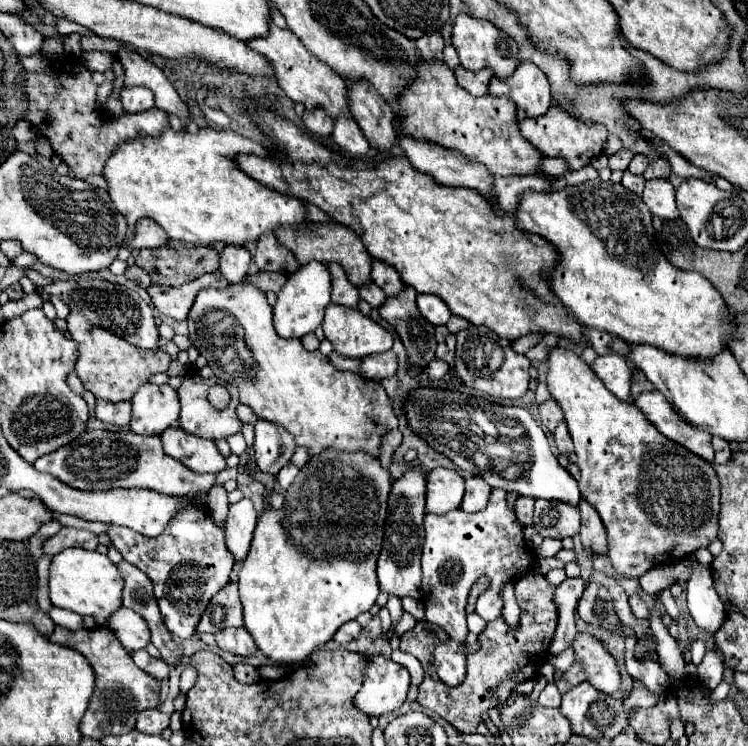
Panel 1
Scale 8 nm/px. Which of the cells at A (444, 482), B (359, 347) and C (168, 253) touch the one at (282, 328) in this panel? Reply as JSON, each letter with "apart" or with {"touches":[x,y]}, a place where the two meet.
{"A":"apart","B":{"touches":[323,314]},"C":"apart"}

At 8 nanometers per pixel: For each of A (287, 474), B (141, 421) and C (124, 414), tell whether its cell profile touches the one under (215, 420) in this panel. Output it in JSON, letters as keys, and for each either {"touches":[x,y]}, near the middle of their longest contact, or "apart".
{"A":"apart","B":{"touches":[179,408]},"C":"apart"}

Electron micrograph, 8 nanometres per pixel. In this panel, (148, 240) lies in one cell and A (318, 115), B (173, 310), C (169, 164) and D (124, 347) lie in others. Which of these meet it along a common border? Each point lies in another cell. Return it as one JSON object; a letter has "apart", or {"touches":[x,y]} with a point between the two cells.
{"A":"apart","B":"apart","C":{"touches":[158,225]},"D":"apart"}

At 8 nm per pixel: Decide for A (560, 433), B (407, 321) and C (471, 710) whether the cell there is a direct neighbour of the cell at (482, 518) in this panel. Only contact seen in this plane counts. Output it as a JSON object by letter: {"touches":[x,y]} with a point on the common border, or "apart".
{"A":"apart","B":"apart","C":{"touches":[436,672]}}

